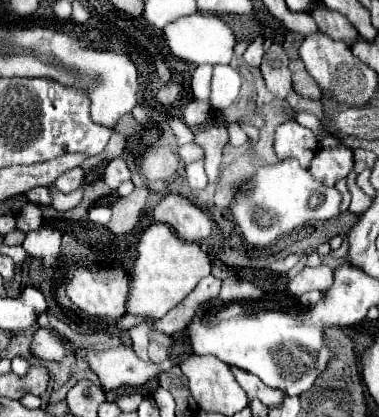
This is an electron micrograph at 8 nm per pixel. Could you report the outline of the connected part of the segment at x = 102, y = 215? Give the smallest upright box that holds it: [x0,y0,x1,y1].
[88,207,110,225]

